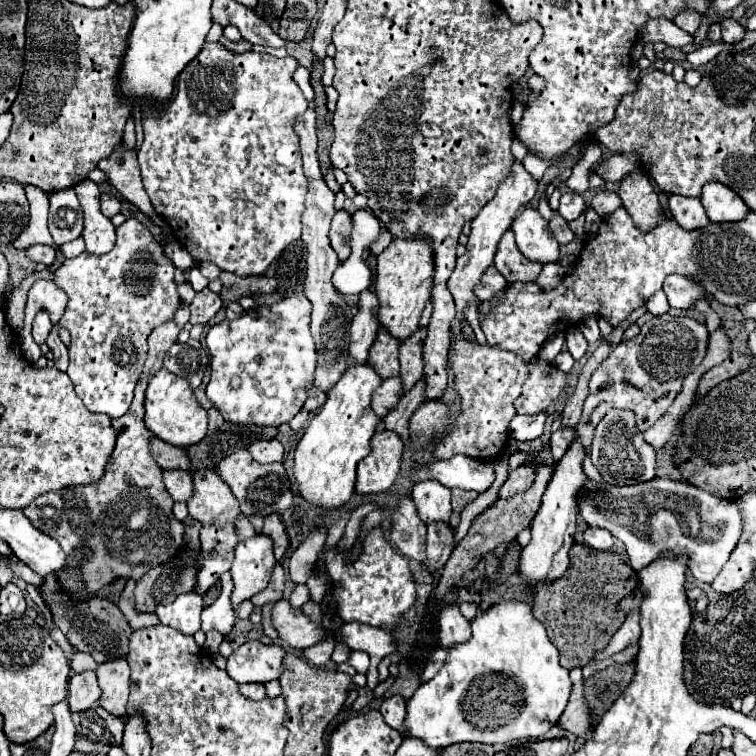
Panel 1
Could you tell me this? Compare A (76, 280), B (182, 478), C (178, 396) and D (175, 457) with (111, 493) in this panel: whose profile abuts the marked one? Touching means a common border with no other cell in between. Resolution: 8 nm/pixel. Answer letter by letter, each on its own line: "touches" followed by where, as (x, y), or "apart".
A: touches (142, 368)
B: touches (166, 489)
C: touches (144, 402)
D: touches (152, 454)

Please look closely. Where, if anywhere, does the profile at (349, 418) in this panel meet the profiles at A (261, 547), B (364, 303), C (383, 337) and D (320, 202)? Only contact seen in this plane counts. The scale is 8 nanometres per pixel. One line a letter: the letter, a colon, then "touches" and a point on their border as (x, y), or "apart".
A: apart
B: touches (357, 361)
C: touches (375, 370)
D: touches (338, 380)

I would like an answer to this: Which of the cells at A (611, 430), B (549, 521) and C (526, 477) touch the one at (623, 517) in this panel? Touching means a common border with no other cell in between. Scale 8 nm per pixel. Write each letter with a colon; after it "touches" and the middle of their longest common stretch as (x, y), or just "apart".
A: touches (628, 485)
B: touches (578, 497)
C: apart

